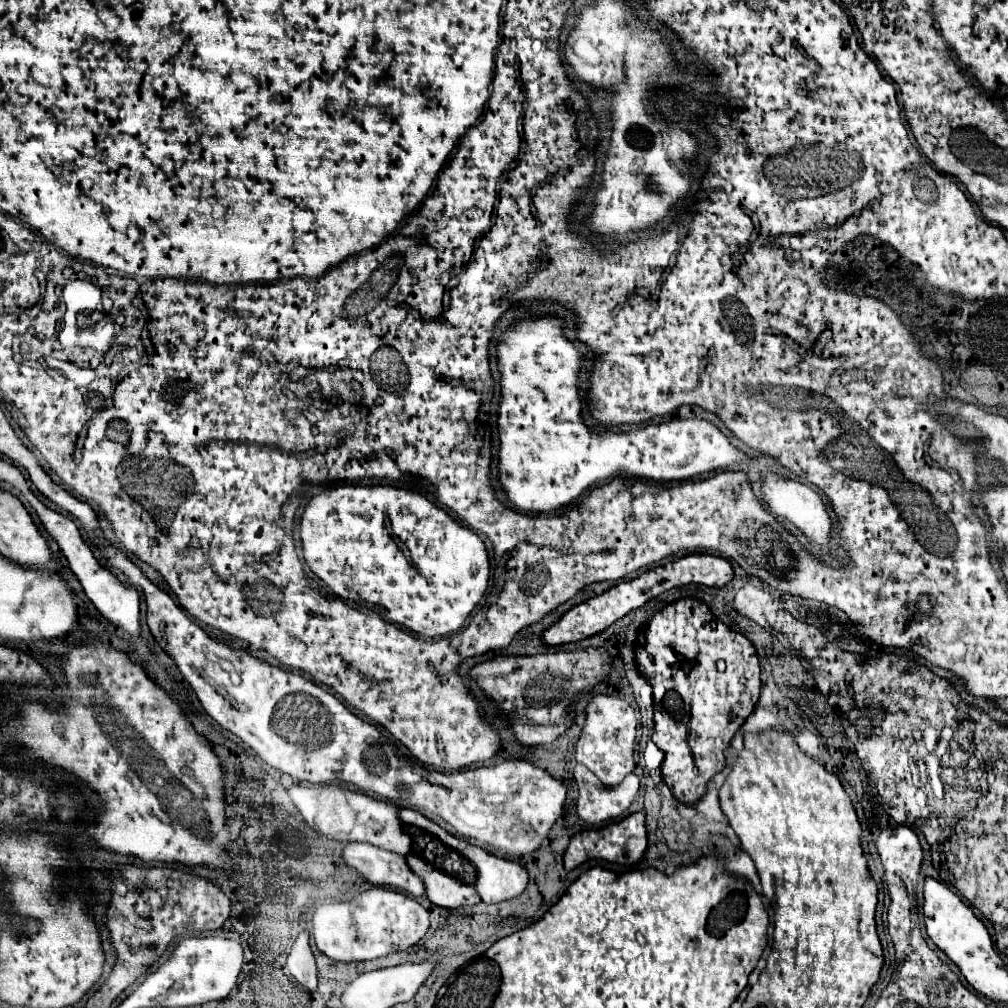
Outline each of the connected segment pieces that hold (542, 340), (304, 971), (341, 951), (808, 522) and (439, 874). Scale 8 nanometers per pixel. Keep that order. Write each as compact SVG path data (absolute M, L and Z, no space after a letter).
M541 316L527 318L517 328L517 332L515 328L509 328L503 334L503 342L497 346L497 362L501 372L499 482L515 508L525 512L553 512L573 504L573 500L579 498L589 486L609 482L621 474L653 482L671 482L749 462L749 458L733 448L713 424L697 418L643 426L631 434L591 432L579 414L581 398L577 388L577 372L581 366L581 354L569 340L563 338L563 324L557 318Z
M301 932L293 944L291 954L287 956L287 968L291 976L305 986L307 990L317 988L317 968L315 968L315 956L309 946L309 934Z
M371 888L349 902L321 906L313 916L315 946L337 962L361 962L415 946L429 930L429 912L411 896Z
M767 474L763 478L763 496L765 496L765 500L775 516L783 516L791 524L795 524L809 540L813 540L817 544L825 544L829 540L831 518L825 510L821 496L815 490L811 490L809 486L799 484L795 480L785 480L785 478L779 478L775 474Z
M409 852L405 858L411 870L423 878L425 888L427 888L427 898L433 904L443 906L443 908L459 908L459 906L473 906L481 902L473 886L455 880L451 874L435 868L433 864L425 862L413 852Z

